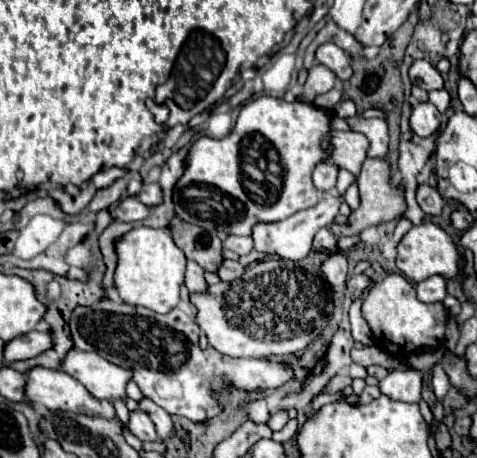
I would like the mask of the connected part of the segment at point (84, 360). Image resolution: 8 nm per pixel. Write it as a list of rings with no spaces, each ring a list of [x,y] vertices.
[[[71,349],[63,361],[63,371],[75,377],[85,385],[85,389],[97,397],[107,401],[125,401],[125,387],[133,373],[129,369],[111,365],[109,361],[103,361],[97,353],[87,353],[79,349]]]

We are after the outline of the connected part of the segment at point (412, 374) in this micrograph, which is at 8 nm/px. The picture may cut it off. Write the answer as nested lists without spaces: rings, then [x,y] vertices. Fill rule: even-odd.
[[[405,369],[405,371],[391,371],[381,383],[379,389],[383,395],[405,401],[405,403],[419,403],[421,401],[421,377],[419,369]]]

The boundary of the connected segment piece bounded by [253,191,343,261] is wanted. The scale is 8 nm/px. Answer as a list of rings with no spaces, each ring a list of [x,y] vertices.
[[[329,191],[321,193],[321,199],[315,207],[311,209],[303,209],[293,213],[291,217],[279,221],[279,223],[267,223],[267,225],[255,225],[253,229],[253,241],[255,241],[255,249],[261,253],[269,253],[269,255],[279,255],[281,259],[289,259],[289,261],[301,261],[303,257],[307,257],[307,253],[311,251],[311,241],[315,237],[315,233],[321,227],[327,227],[333,223],[335,215],[339,213],[339,205],[343,201],[343,195],[331,195]]]

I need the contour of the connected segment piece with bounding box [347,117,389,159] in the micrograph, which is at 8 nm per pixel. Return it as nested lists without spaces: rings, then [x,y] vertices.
[[[349,117],[347,119],[351,129],[363,133],[369,141],[369,157],[385,157],[389,145],[389,131],[385,119],[363,119],[363,117]]]

